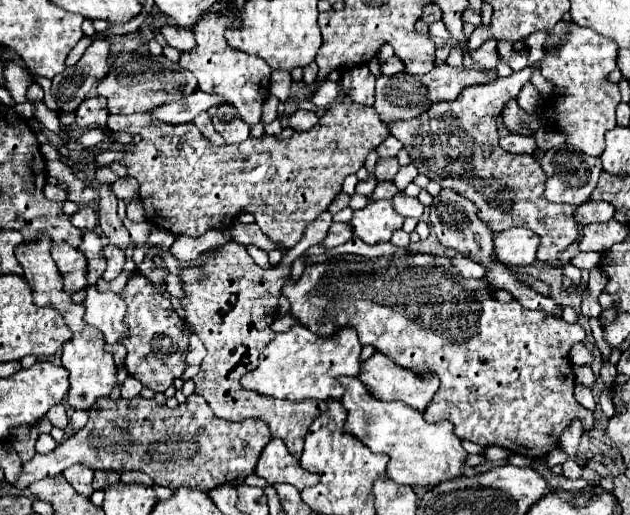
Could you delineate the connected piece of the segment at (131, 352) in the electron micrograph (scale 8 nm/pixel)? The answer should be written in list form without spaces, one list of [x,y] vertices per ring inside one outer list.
[[[134,273],[128,279],[122,297],[128,307],[124,315],[128,337],[122,341],[122,345],[128,349],[124,365],[132,377],[142,381],[144,387],[152,391],[166,391],[174,383],[174,379],[182,377],[186,369],[190,333],[174,311],[170,299],[148,285],[148,279],[144,275]]]

